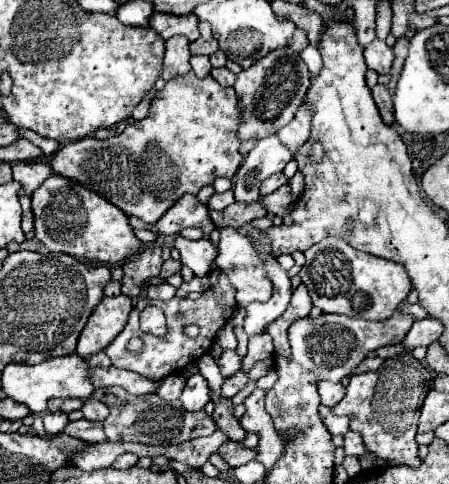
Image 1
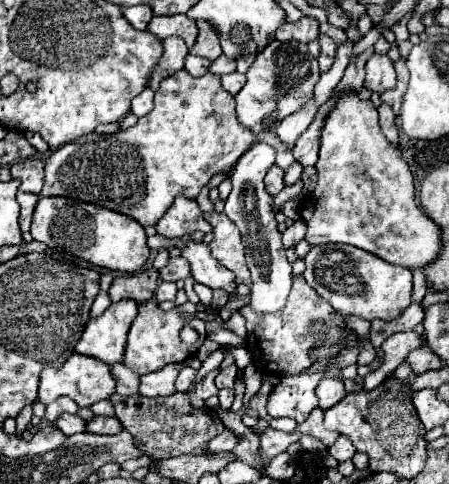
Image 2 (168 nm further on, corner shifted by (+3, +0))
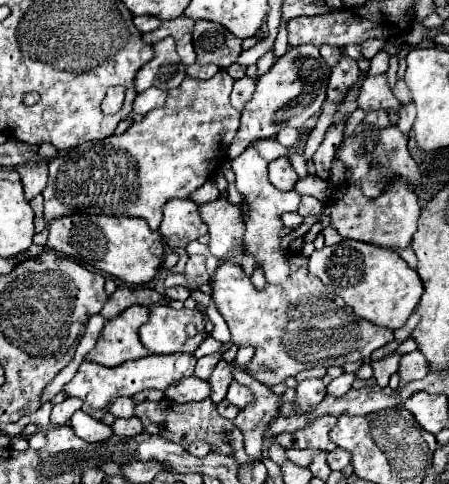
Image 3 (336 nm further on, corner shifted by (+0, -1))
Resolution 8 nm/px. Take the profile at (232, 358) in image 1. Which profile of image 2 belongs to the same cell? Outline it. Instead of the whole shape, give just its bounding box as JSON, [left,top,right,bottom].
[216,364,236,388]

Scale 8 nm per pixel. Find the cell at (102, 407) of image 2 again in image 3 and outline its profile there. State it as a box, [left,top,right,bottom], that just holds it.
[107,397,135,417]

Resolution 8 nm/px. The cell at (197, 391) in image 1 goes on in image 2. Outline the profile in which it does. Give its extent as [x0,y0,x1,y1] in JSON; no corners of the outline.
[196,370,220,400]

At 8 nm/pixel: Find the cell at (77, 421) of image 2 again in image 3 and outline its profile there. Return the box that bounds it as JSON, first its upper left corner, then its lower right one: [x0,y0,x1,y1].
[71,411,113,443]

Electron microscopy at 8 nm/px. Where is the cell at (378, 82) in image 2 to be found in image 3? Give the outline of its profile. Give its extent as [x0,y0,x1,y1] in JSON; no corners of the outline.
[357,73,399,111]

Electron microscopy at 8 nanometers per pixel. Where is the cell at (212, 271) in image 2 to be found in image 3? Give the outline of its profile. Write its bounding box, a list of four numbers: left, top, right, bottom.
[211,253,395,387]

